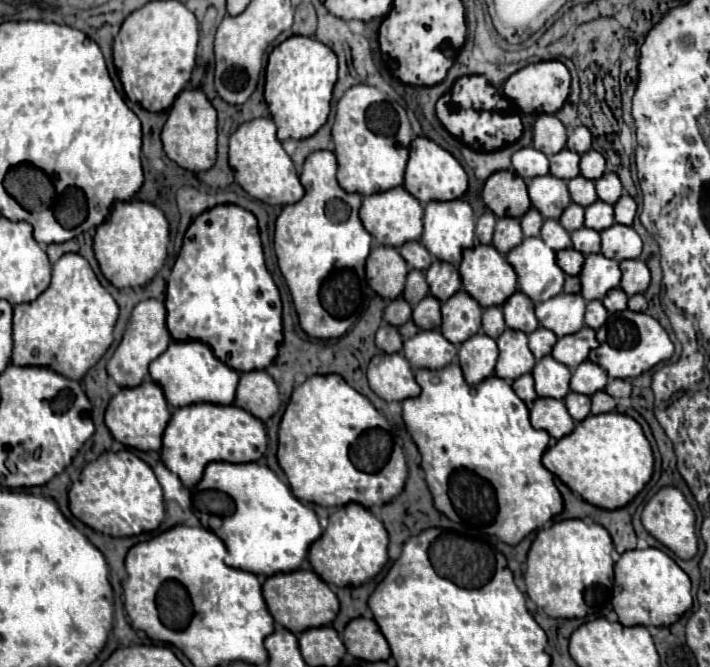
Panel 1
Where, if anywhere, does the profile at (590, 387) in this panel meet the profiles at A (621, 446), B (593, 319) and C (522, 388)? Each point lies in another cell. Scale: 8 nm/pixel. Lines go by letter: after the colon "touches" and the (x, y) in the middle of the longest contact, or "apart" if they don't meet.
A: apart
B: apart
C: apart

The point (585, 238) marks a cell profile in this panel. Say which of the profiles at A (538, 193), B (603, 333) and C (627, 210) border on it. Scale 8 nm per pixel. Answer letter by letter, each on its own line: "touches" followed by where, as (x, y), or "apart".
A: apart
B: apart
C: apart

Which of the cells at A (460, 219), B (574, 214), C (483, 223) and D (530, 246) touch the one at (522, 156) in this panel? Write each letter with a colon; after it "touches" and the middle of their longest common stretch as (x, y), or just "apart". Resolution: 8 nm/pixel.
A: apart
B: apart
C: apart
D: apart

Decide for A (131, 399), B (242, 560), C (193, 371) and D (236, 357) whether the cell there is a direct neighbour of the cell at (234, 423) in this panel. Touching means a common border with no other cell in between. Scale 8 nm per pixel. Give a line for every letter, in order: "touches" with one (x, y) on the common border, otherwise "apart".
A: touches (164, 430)
B: touches (225, 462)
C: touches (202, 402)
D: apart

